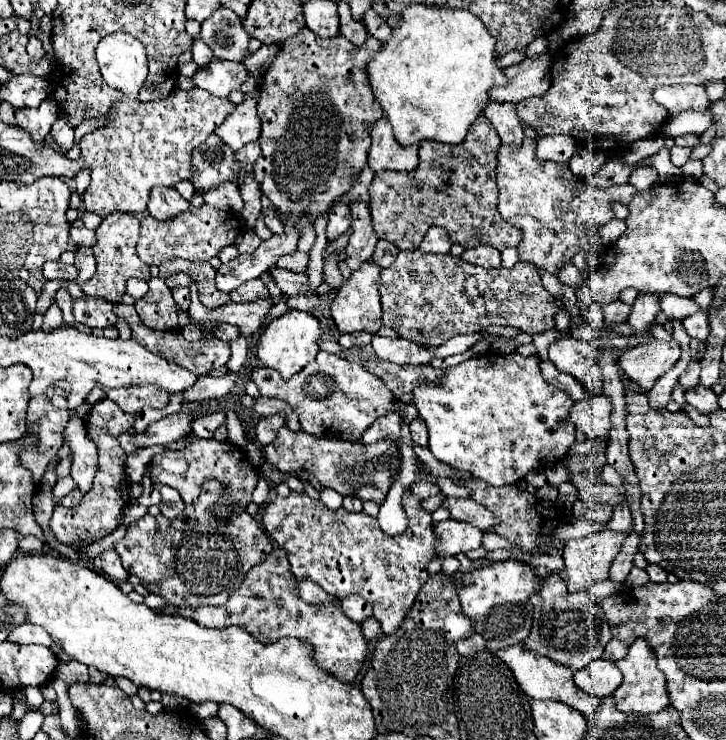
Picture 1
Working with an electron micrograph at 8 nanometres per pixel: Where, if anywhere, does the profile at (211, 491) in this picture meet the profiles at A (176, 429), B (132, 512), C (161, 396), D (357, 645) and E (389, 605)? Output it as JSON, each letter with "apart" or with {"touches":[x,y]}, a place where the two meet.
{"A":"apart","B":{"touches":[137,517]},"C":"apart","D":{"touches":[233,591]},"E":{"touches":[266,531]}}

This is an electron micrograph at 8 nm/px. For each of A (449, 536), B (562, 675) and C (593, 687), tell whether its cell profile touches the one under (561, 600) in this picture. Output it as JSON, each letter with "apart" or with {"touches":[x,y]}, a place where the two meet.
{"A":"apart","B":{"touches":[547,657]},"C":{"touches":[587,664]}}

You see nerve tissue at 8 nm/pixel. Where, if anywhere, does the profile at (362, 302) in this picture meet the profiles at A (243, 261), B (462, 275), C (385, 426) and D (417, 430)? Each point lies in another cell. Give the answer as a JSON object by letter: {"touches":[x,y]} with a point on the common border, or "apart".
{"A":"apart","B":{"touches":[379,297]},"C":"apart","D":"apart"}

